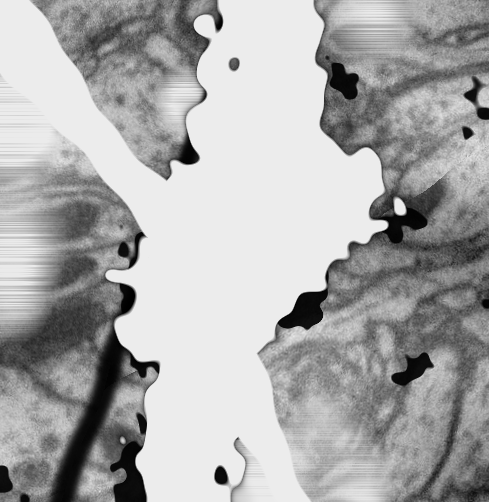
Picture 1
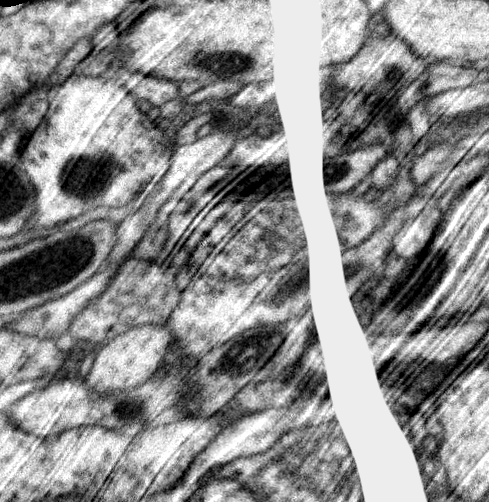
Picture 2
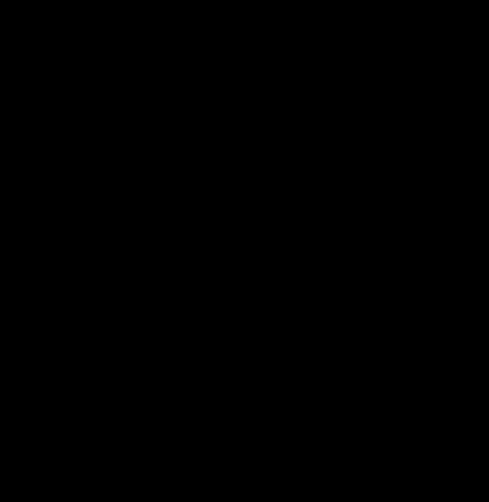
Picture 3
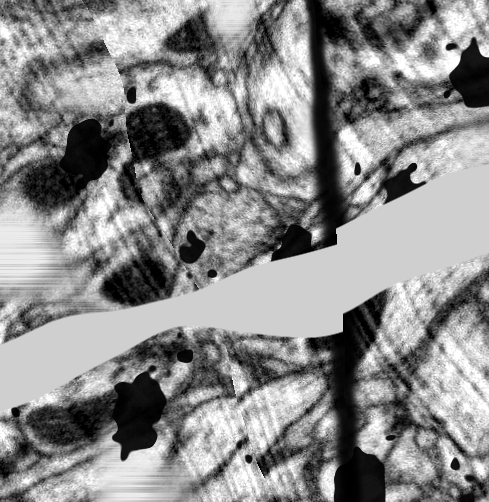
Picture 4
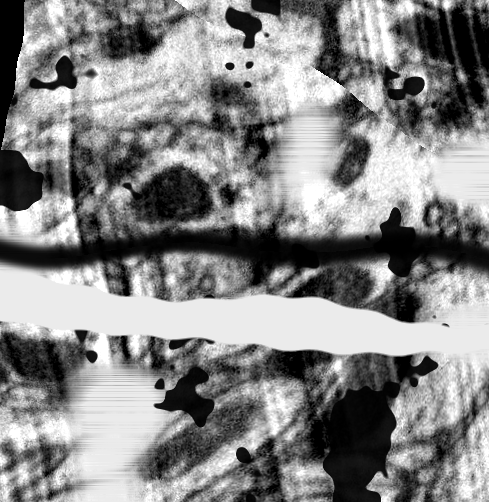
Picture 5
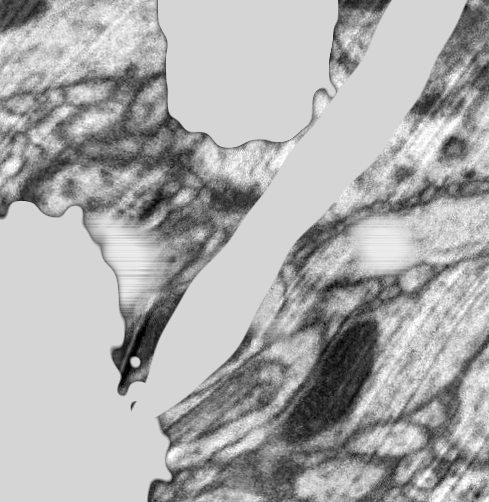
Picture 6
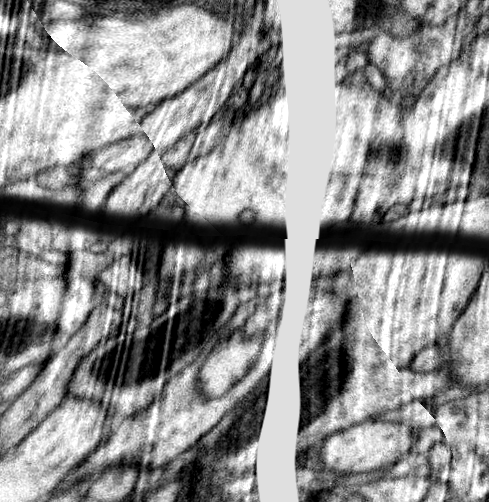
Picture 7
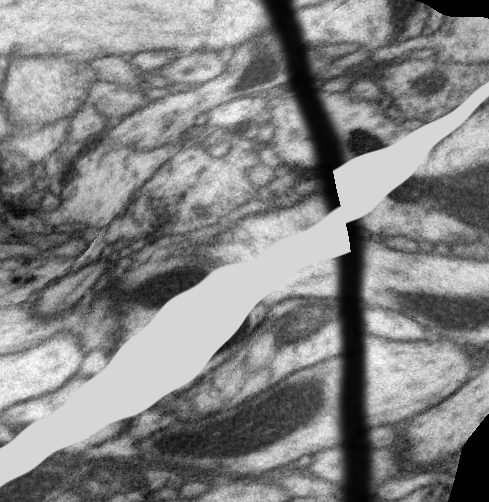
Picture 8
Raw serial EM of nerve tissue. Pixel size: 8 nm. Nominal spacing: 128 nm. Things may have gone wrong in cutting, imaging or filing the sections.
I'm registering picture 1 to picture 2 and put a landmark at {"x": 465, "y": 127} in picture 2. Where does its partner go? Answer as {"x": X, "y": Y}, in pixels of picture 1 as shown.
{"x": 425, "y": 103}

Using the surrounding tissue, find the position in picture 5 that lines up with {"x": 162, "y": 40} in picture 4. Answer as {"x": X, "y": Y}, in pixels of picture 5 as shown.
{"x": 197, "y": 85}

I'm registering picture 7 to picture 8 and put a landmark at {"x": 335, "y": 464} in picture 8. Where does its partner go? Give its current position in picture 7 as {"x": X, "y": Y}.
{"x": 362, "y": 447}

